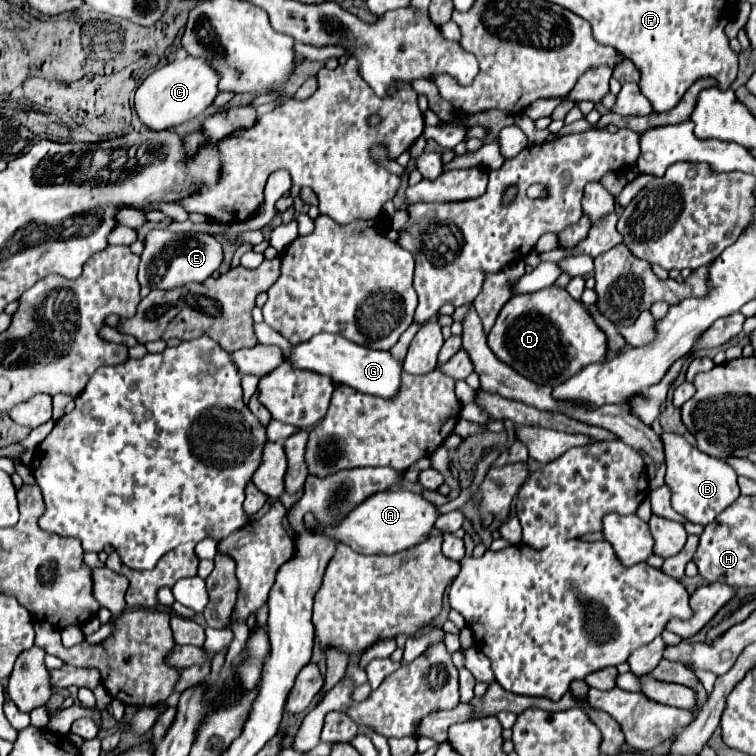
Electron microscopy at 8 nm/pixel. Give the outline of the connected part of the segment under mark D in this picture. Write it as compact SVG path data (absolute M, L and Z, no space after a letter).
M549 285L549 287L535 291L535 293L513 295L505 303L505 307L501 309L501 313L499 313L491 333L487 337L487 343L489 343L491 351L503 363L511 365L517 373L531 379L533 383L551 385L551 387L565 383L567 379L571 379L577 371L581 371L589 363L597 363L597 361L607 359L607 337L605 337L605 333L597 327L589 309L581 301L573 299L567 293L567 289L559 287L559 285Z

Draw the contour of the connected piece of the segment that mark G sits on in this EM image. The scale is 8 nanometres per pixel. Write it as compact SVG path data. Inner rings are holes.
M319 333L313 339L295 345L293 355L289 359L293 367L317 371L321 375L329 375L335 383L349 385L361 393L377 395L383 399L393 399L401 387L401 375L403 375L403 363L399 359L393 359L391 351L373 351L369 347L361 347L357 343L351 343L349 339L341 335L331 333Z

